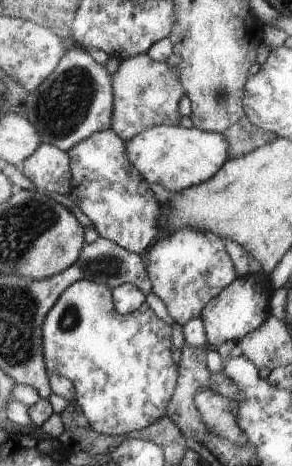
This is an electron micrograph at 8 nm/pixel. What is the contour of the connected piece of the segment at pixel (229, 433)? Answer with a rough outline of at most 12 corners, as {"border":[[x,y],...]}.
{"border":[[210,389],[194,401],[211,435],[249,442],[239,402]]}

